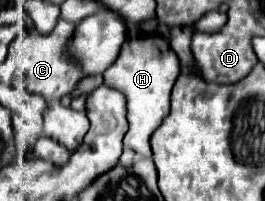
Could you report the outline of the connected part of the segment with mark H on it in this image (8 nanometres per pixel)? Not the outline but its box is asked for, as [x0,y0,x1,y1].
[104,32,180,158]

